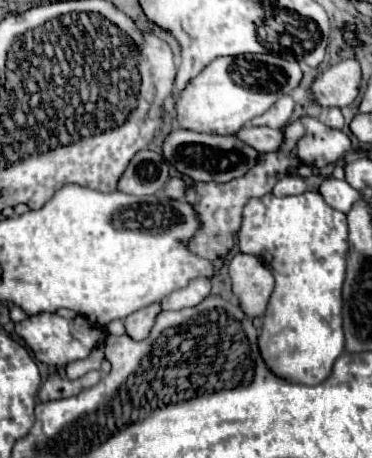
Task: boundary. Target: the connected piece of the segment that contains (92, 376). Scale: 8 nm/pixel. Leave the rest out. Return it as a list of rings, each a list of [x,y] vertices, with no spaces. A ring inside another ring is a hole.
[[[54,371],[46,379],[46,383],[40,387],[38,399],[40,401],[52,401],[52,399],[64,399],[64,397],[70,397],[70,395],[78,395],[82,389],[88,389],[88,387],[96,385],[100,381],[100,377],[102,377],[100,371],[90,371],[84,377],[74,379],[70,383],[70,379],[66,379],[62,375],[62,371]]]

